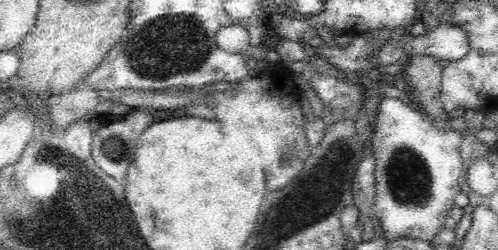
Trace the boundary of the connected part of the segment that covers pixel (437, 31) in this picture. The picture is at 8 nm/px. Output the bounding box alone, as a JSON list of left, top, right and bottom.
[413,24,470,63]

